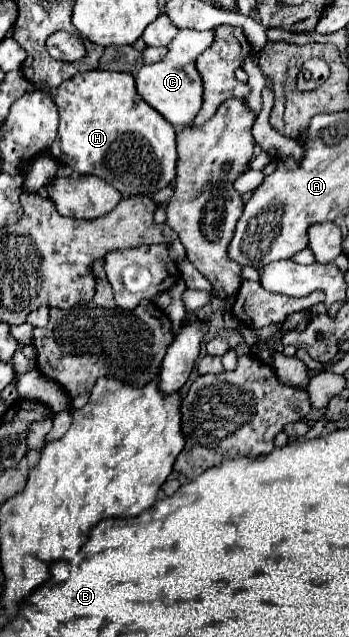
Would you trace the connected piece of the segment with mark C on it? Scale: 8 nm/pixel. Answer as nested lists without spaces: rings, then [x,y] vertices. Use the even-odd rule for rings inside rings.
[[[179,30],[179,34],[171,40],[169,52],[163,60],[157,64],[145,64],[137,76],[137,92],[139,96],[153,106],[157,112],[163,114],[165,120],[169,120],[173,126],[187,126],[193,122],[193,118],[199,114],[203,104],[203,80],[195,66],[197,56],[211,46],[213,30],[197,32],[197,30]]]

